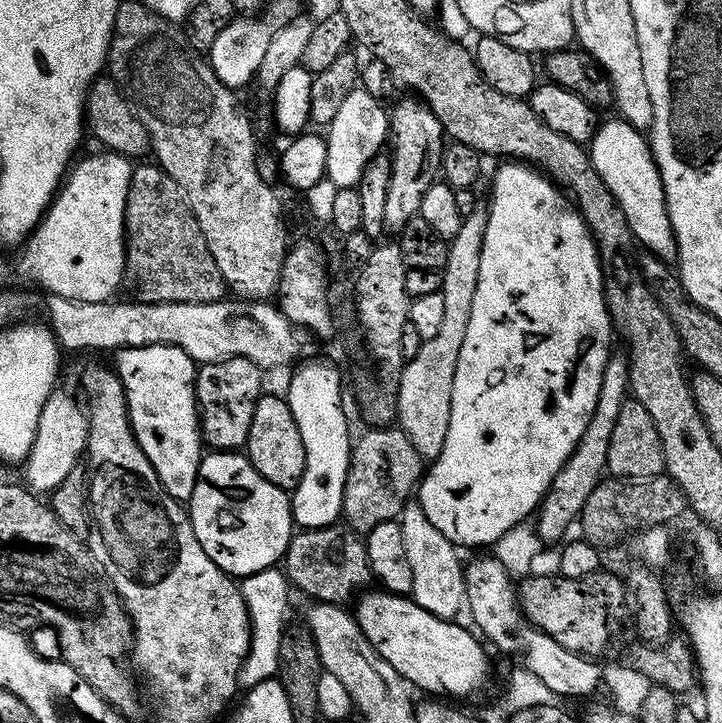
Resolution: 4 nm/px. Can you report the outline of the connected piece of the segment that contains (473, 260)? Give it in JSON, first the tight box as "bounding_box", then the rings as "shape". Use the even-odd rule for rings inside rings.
{"bounding_box":[396,206,488,462],"shape":[[[478,206],[474,210],[474,214],[464,217],[462,226],[458,230],[458,234],[454,234],[454,238],[448,241],[448,257],[444,263],[442,269],[442,286],[440,287],[440,293],[443,299],[443,317],[440,323],[438,334],[434,334],[434,338],[423,341],[419,345],[421,347],[416,353],[407,357],[406,363],[402,369],[400,369],[400,383],[396,394],[396,411],[398,413],[399,427],[404,429],[404,432],[410,438],[410,442],[414,442],[414,450],[418,450],[418,454],[423,456],[425,461],[431,462],[438,458],[438,454],[442,454],[442,446],[446,442],[446,430],[450,426],[450,410],[452,409],[452,387],[454,386],[454,370],[458,366],[458,354],[462,350],[462,341],[466,339],[466,326],[470,326],[470,306],[474,306],[474,290],[478,290],[478,266],[482,262],[482,238],[486,234],[486,222],[488,221],[487,207]]]}

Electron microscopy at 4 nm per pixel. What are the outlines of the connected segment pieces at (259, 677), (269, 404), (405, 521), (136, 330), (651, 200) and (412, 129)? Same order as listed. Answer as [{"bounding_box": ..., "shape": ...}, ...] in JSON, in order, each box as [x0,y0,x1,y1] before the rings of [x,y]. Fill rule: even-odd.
[{"bounding_box":[237,566,290,690],"shape":[[[273,566],[258,571],[254,575],[243,577],[240,585],[252,630],[251,646],[248,648],[248,656],[244,659],[244,664],[237,676],[237,683],[247,690],[258,682],[273,679],[279,673],[278,651],[281,646],[281,634],[286,627],[284,620],[288,612],[290,582],[279,567]]]},{"bounding_box":[246,395,306,490],"shape":[[[261,395],[254,406],[254,418],[250,418],[250,434],[246,445],[246,455],[257,477],[270,482],[273,489],[293,490],[302,478],[306,466],[306,451],[297,422],[291,413],[287,399],[283,395]]]},{"bounding_box":[398,502,466,620],"shape":[[[419,502],[405,504],[398,519],[402,526],[402,542],[406,546],[406,558],[414,574],[411,599],[415,600],[418,606],[430,610],[430,614],[440,616],[444,620],[459,617],[460,608],[462,612],[466,604],[466,568],[463,563],[460,565],[461,553],[457,545],[447,540],[442,530],[437,530],[434,522],[426,518]]]},{"bounding_box":[46,295,305,370],"shape":[[[49,295],[46,323],[52,330],[52,337],[61,349],[80,352],[83,348],[144,348],[147,344],[169,344],[178,346],[190,354],[197,365],[226,362],[230,358],[246,358],[261,370],[280,368],[283,364],[295,365],[301,359],[300,347],[304,344],[305,333],[292,324],[272,302],[245,302],[239,298],[215,300],[209,304],[194,302],[135,302],[136,304],[116,304],[117,302],[82,302],[61,296]]]},{"bounding_box":[590,118,675,258],"shape":[[[621,118],[608,120],[605,124],[603,121],[592,135],[590,159],[610,194],[614,194],[618,206],[622,206],[622,214],[626,214],[626,222],[637,245],[661,258],[675,257],[674,226],[670,222],[660,171],[645,133]]]},{"bounding_box":[384,98,446,230],"shape":[[[404,98],[396,104],[396,109],[390,112],[390,155],[392,157],[392,169],[390,170],[390,188],[386,190],[386,214],[384,226],[388,230],[399,230],[410,222],[410,218],[417,215],[422,206],[422,198],[430,186],[437,183],[440,172],[440,157],[444,155],[446,133],[438,122],[438,118],[430,111],[427,104],[419,98]]]}]

